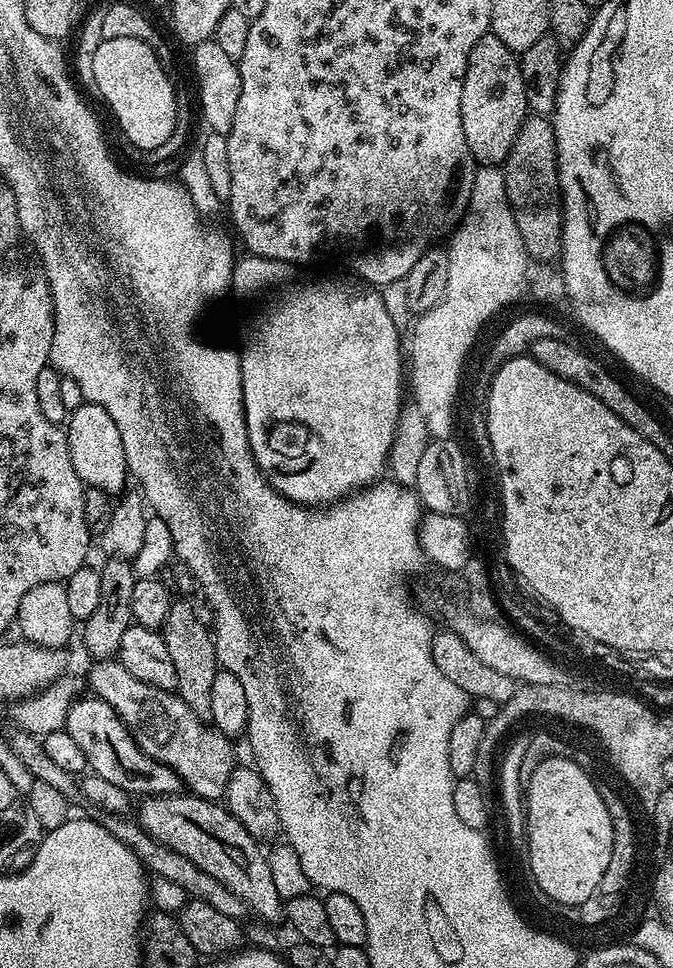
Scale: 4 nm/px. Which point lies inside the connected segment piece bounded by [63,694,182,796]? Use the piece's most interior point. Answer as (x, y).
(111, 751)

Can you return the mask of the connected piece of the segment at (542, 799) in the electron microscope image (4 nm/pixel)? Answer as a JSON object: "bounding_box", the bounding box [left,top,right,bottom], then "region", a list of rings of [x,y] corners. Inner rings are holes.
{"bounding_box":[526,755,614,906],"region":[[[550,755],[539,762],[526,776],[526,793],[532,800],[529,866],[533,878],[549,898],[577,906],[598,888],[609,865],[614,826],[597,781],[587,776],[583,765],[567,755]]]}

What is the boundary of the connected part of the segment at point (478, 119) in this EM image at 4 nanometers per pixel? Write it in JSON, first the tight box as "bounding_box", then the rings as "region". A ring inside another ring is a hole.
{"bounding_box":[462,35,529,165],"region":[[[494,35],[478,38],[474,50],[470,50],[462,86],[462,134],[466,134],[466,146],[470,146],[470,154],[477,165],[503,165],[514,146],[514,138],[518,138],[522,122],[529,115],[519,55]]]}

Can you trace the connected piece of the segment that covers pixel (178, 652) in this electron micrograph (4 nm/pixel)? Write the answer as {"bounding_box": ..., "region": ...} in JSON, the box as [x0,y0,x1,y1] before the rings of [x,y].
{"bounding_box":[162,599,218,722],"region":[[[173,599],[170,614],[166,614],[166,622],[162,635],[166,642],[166,650],[170,650],[170,658],[174,662],[176,675],[176,695],[198,714],[198,718],[205,722],[211,721],[210,694],[214,694],[214,678],[218,671],[216,663],[216,642],[213,633],[200,621],[200,616],[187,604],[187,599]]]}

